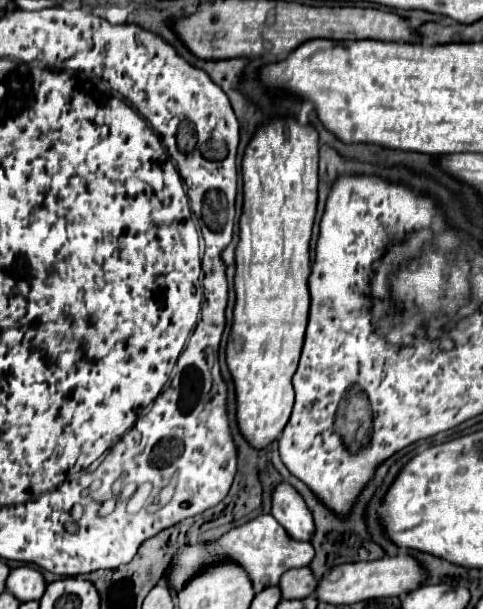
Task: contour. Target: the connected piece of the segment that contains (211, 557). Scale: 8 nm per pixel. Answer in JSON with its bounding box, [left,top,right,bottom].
[172,515,314,593]

